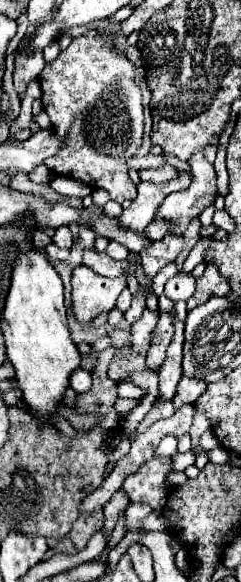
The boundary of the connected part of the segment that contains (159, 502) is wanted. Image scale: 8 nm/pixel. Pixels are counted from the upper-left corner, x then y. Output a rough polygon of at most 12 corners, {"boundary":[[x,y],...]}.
{"boundary":[[152,458],[122,484],[130,504],[162,512],[168,458]]}

